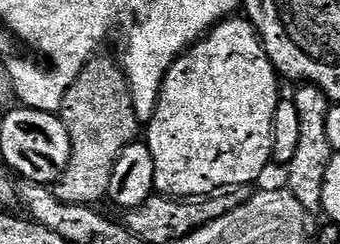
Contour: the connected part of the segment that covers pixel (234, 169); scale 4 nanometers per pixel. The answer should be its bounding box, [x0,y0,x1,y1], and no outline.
[146,16,278,200]

